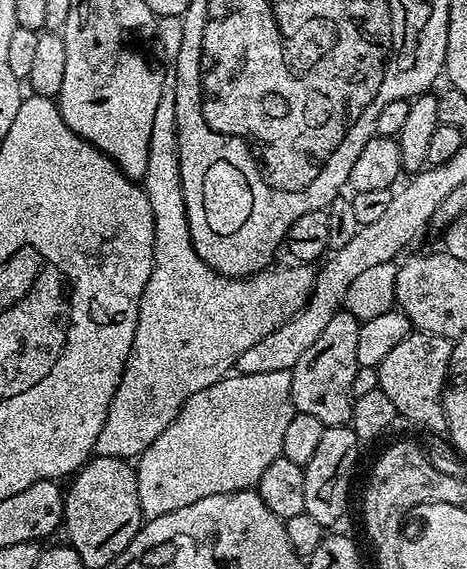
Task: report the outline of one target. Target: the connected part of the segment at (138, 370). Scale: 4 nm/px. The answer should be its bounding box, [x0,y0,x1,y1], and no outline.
[93,82,314,460]

